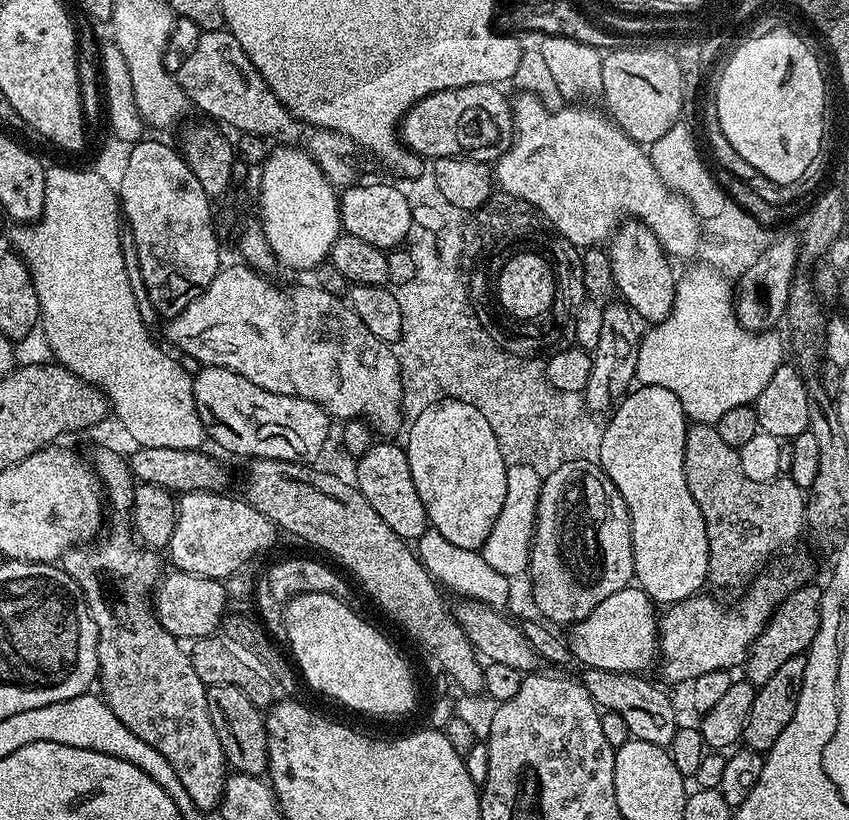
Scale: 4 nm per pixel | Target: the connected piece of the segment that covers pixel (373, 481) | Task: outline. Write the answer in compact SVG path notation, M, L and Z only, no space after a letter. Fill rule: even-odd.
M373 443L366 454L355 461L356 477L354 483L361 494L374 506L378 518L394 530L402 539L409 542L419 541L422 533L429 531L426 506L422 506L422 498L418 498L418 490L414 487L414 478L410 474L410 462L407 451L396 444Z

